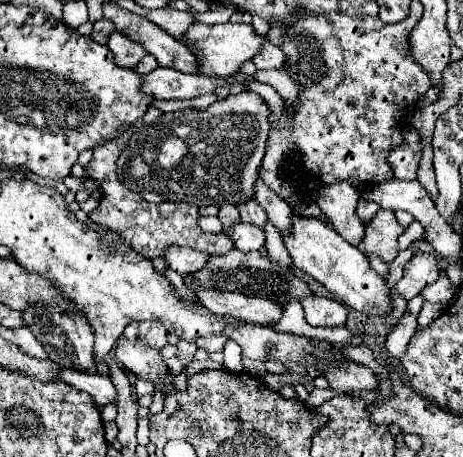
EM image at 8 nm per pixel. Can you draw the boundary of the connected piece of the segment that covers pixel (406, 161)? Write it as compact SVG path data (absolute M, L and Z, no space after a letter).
M422 142L394 146L388 154L388 164L396 180L414 180L422 160Z

